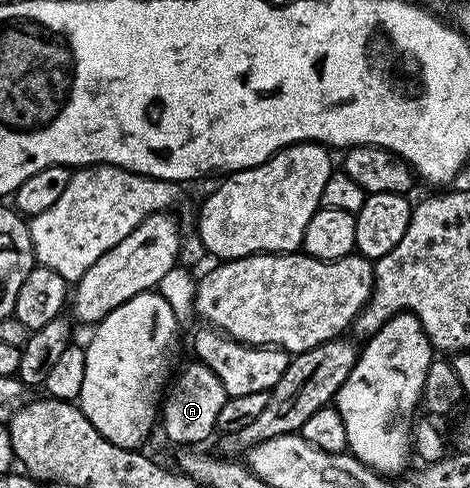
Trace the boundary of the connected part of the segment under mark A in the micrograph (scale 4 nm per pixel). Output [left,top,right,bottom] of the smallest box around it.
[160,362,228,446]

